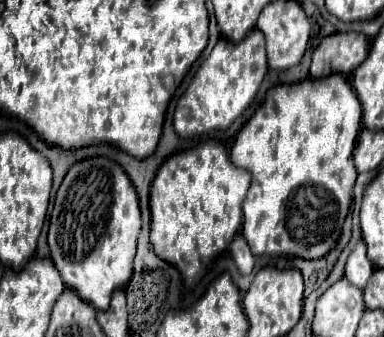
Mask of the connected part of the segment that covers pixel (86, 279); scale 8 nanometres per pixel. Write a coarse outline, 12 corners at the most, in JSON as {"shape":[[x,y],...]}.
{"shape":[[104,157],[56,193],[50,257],[104,311],[134,273],[136,189]]}

